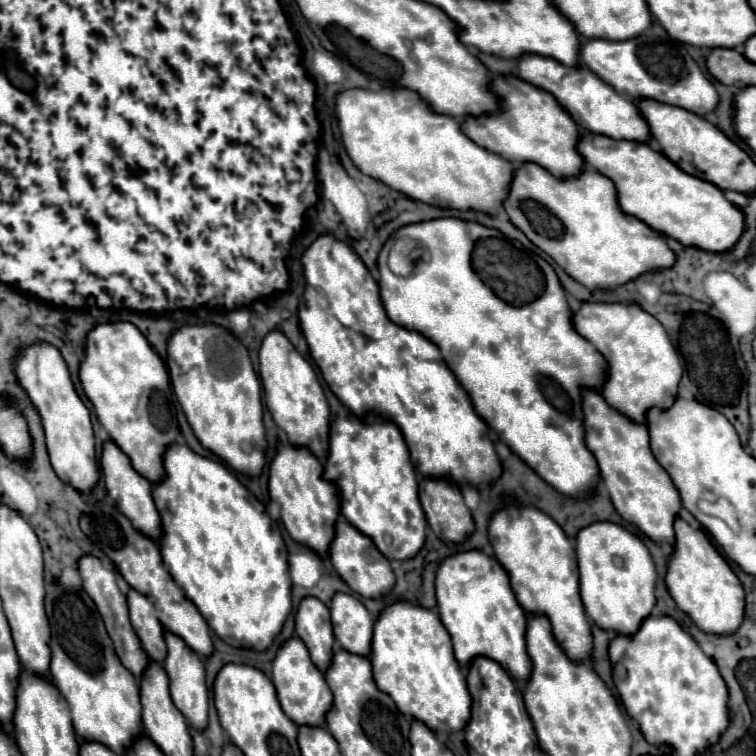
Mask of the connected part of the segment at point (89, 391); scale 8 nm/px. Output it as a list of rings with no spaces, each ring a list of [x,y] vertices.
[[[131,322],[97,324],[85,340],[79,380],[101,426],[129,456],[133,468],[147,480],[161,480],[161,456],[165,448],[177,440],[179,424],[171,402],[167,368],[139,328]]]

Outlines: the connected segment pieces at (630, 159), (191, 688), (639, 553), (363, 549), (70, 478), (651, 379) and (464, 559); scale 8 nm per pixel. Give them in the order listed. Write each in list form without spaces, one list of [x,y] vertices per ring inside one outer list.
[[[583,132],[577,142],[577,152],[589,168],[613,180],[621,210],[653,230],[679,240],[683,246],[695,246],[707,252],[725,252],[739,240],[743,232],[743,212],[731,204],[715,184],[689,176],[647,142],[613,140],[609,136]]]
[[[165,632],[165,642],[167,642],[167,658],[163,662],[165,672],[169,676],[169,688],[171,688],[171,698],[175,706],[183,712],[183,716],[189,720],[189,724],[197,730],[205,728],[207,724],[207,708],[209,708],[209,696],[207,696],[207,686],[205,686],[205,668],[201,658],[193,648],[185,644],[179,636]]]
[[[593,522],[577,532],[581,600],[587,616],[603,630],[633,634],[655,606],[655,564],[647,546],[615,522]]]
[[[339,518],[335,524],[335,538],[329,546],[329,560],[339,576],[347,582],[347,586],[363,598],[377,598],[383,592],[391,590],[391,586],[395,584],[389,560],[381,556],[381,552],[377,552],[377,546],[367,536],[361,536],[361,532],[357,532],[357,528],[353,528],[343,518]]]
[[[29,344],[29,348],[21,348],[21,356],[17,356],[15,372],[21,388],[25,388],[29,400],[39,412],[43,432],[45,432],[47,452],[55,474],[63,482],[69,482],[69,486],[73,486],[75,490],[89,492],[99,478],[97,462],[95,462],[93,426],[91,426],[87,406],[81,402],[81,398],[75,392],[75,386],[71,382],[61,352],[57,352],[53,344]]]
[[[583,302],[579,312],[573,314],[573,326],[607,360],[609,370],[601,394],[609,406],[635,422],[645,422],[649,408],[673,404],[683,374],[681,356],[673,348],[665,328],[639,304]]]
[[[467,550],[467,552],[457,552],[457,554],[447,556],[437,568],[435,590],[437,590],[437,608],[439,608],[441,622],[445,624],[453,640],[455,658],[461,664],[467,666],[471,658],[485,656],[485,658],[497,660],[513,678],[519,678],[519,680],[529,678],[531,660],[529,660],[529,654],[525,652],[527,616],[513,596],[513,590],[509,586],[509,574],[505,572],[505,568],[501,568],[501,564],[495,558],[487,556],[483,550]]]

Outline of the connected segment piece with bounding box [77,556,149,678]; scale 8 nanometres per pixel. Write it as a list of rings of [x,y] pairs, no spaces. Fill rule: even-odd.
[[[81,556],[79,558],[79,574],[81,574],[81,580],[83,580],[83,590],[91,596],[91,600],[95,602],[103,622],[105,622],[105,628],[109,632],[109,638],[113,640],[115,644],[115,652],[117,656],[121,658],[121,662],[125,664],[125,668],[129,668],[129,672],[139,678],[149,662],[149,656],[145,654],[145,650],[141,648],[141,642],[137,638],[137,634],[133,632],[133,626],[129,622],[129,612],[127,612],[127,600],[125,600],[125,594],[121,594],[119,586],[117,586],[117,580],[115,580],[115,572],[105,568],[101,564],[99,558],[95,556]]]

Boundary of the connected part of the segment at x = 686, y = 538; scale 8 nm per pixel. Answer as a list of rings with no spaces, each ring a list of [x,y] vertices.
[[[681,516],[675,518],[673,528],[675,528],[675,550],[669,558],[665,574],[665,584],[671,598],[685,614],[691,616],[691,620],[703,632],[733,634],[743,620],[743,608],[745,608],[745,592],[739,578],[725,562],[725,558],[715,550],[715,546],[701,528],[693,528]]]

